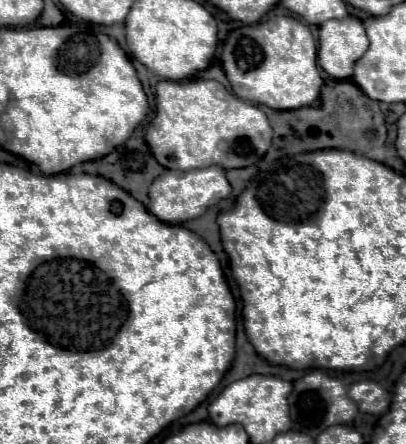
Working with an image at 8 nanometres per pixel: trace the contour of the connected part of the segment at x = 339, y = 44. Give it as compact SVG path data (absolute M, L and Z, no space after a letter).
M345 17L341 21L331 19L319 27L319 65L335 79L349 79L353 75L353 65L367 51L365 27L357 17Z

